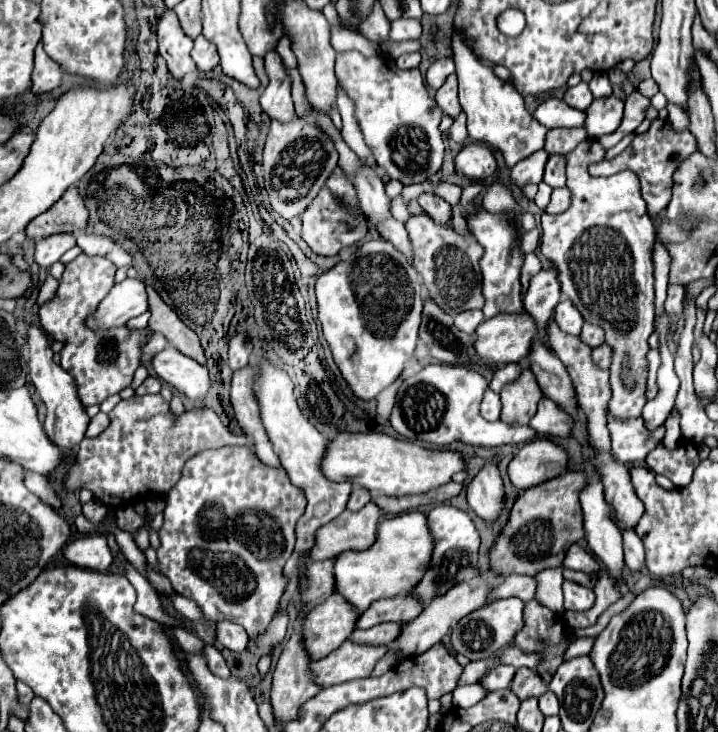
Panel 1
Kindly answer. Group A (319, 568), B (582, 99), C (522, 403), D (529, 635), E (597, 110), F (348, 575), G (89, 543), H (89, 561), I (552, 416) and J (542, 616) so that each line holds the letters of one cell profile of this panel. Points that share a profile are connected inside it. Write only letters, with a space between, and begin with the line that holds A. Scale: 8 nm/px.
A
B
C
D J
E
F
G H
I

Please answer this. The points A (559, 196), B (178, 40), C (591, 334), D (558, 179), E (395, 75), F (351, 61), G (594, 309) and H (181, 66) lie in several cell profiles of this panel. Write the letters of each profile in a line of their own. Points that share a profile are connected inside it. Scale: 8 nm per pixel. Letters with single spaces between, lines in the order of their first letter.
A
B H
C
D
E F
G

